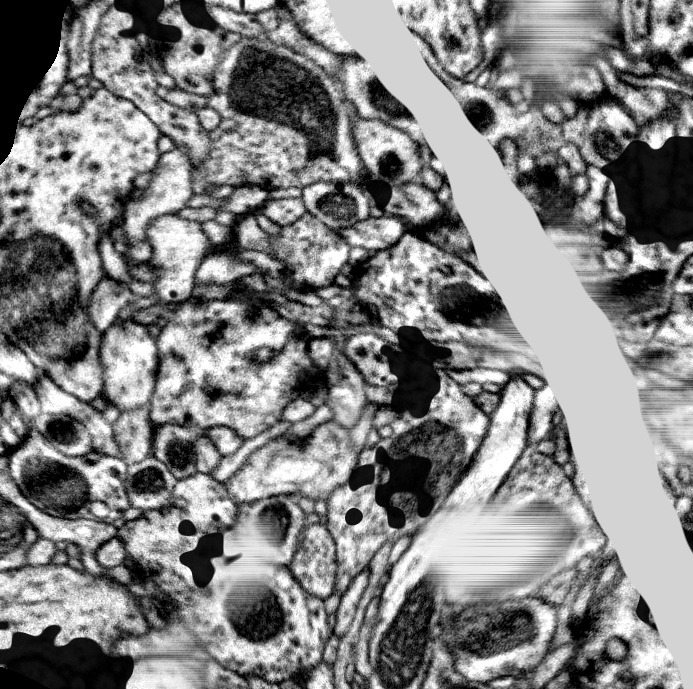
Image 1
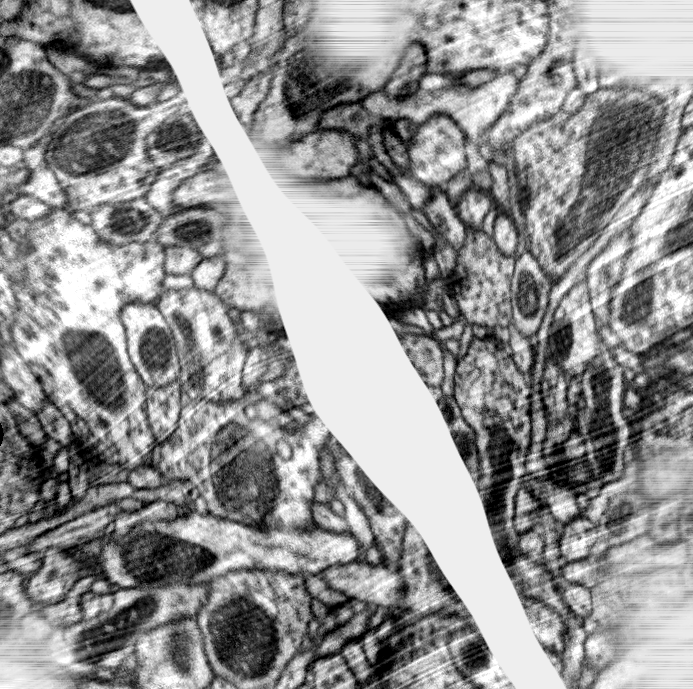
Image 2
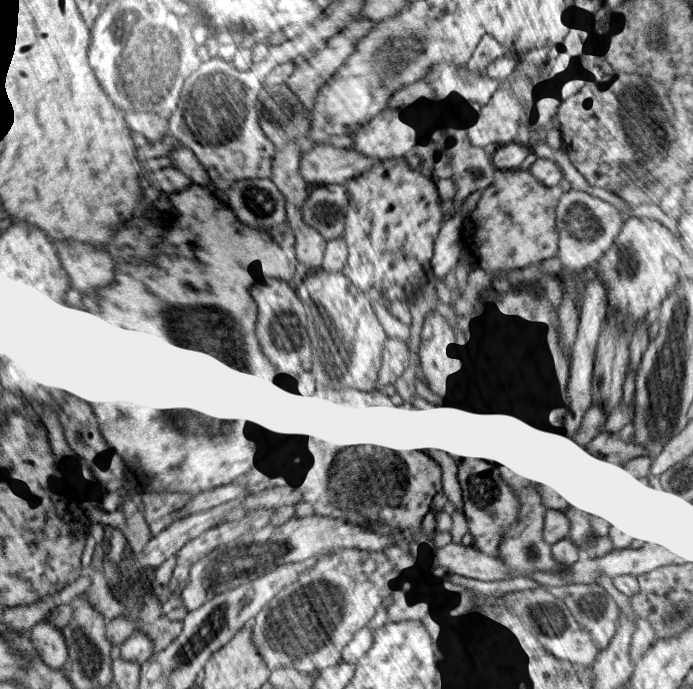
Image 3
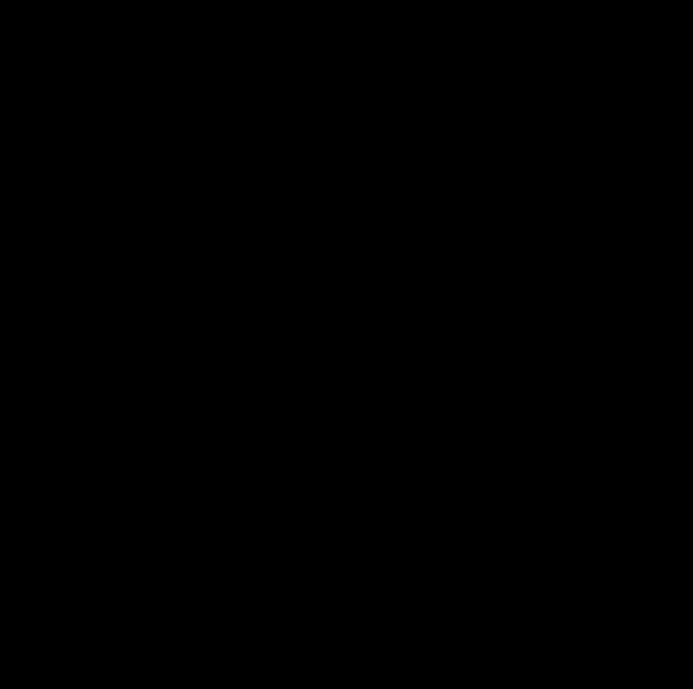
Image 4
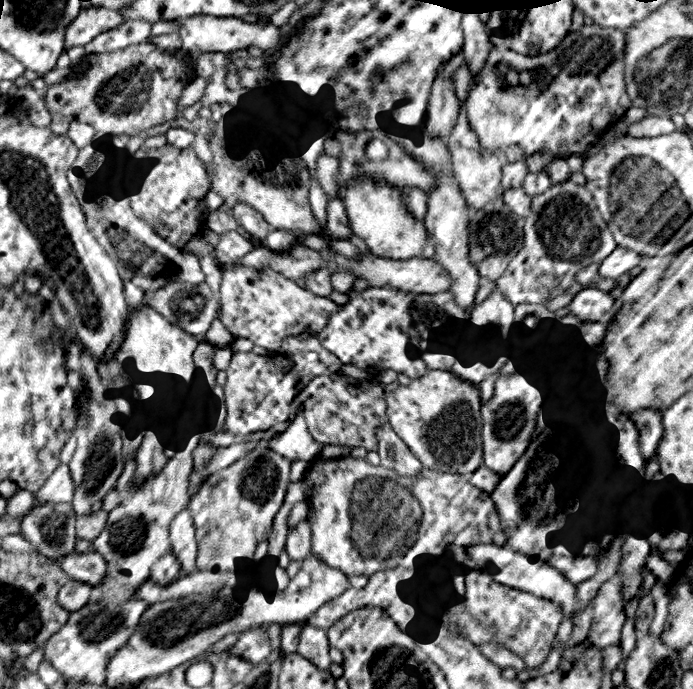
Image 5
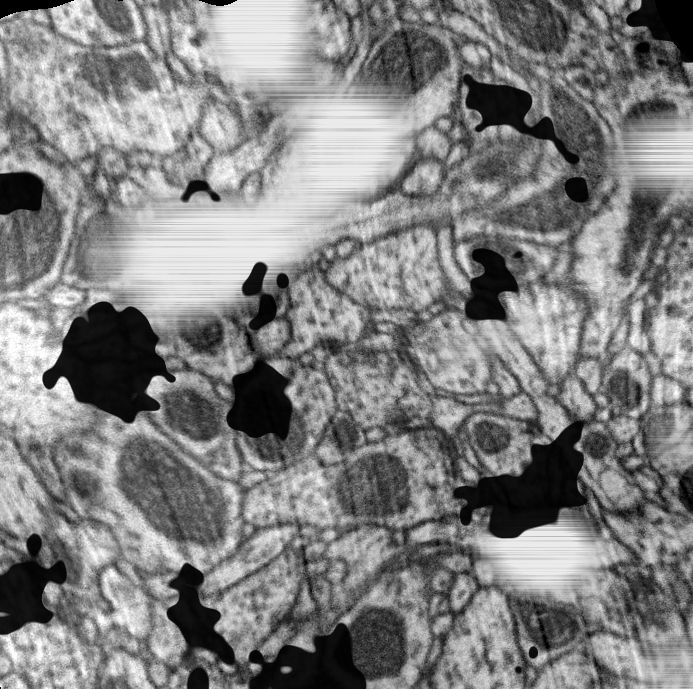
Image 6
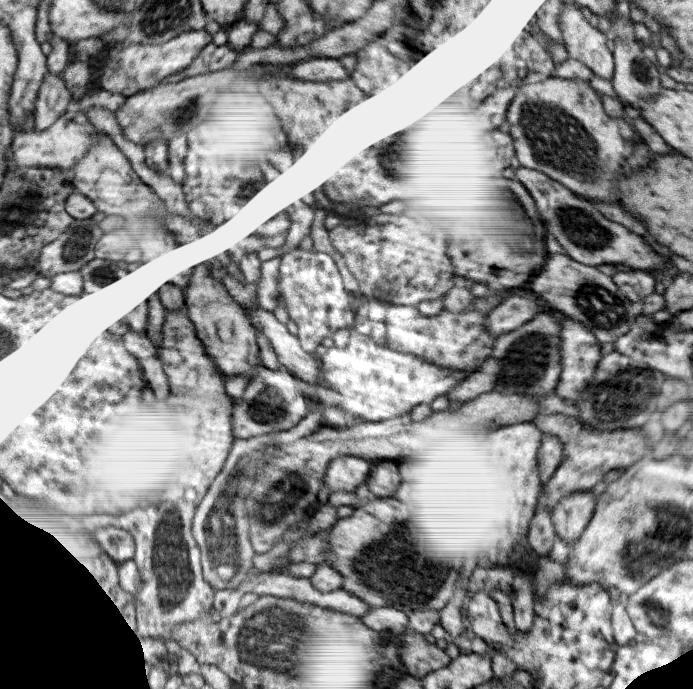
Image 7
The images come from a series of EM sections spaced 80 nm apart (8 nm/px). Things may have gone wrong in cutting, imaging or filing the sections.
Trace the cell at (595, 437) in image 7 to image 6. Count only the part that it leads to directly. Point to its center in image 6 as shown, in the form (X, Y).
(227, 172)

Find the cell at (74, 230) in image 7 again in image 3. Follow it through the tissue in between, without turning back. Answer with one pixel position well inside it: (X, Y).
(685, 483)

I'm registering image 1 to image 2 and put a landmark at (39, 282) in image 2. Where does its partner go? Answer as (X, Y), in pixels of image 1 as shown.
(189, 587)

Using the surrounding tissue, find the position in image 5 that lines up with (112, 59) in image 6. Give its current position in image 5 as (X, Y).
(520, 68)

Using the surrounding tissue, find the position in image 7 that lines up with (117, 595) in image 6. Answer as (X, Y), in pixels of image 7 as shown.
(601, 58)

